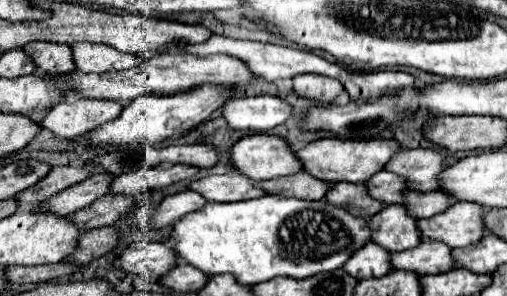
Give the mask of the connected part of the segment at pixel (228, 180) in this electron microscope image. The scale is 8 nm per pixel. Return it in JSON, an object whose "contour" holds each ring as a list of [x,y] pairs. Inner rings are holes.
{"contour":[[[236,171],[198,179],[190,185],[190,189],[204,195],[208,201],[218,201],[218,203],[246,201],[246,199],[266,195],[258,185],[252,183],[252,179],[246,179],[246,175]]]}

